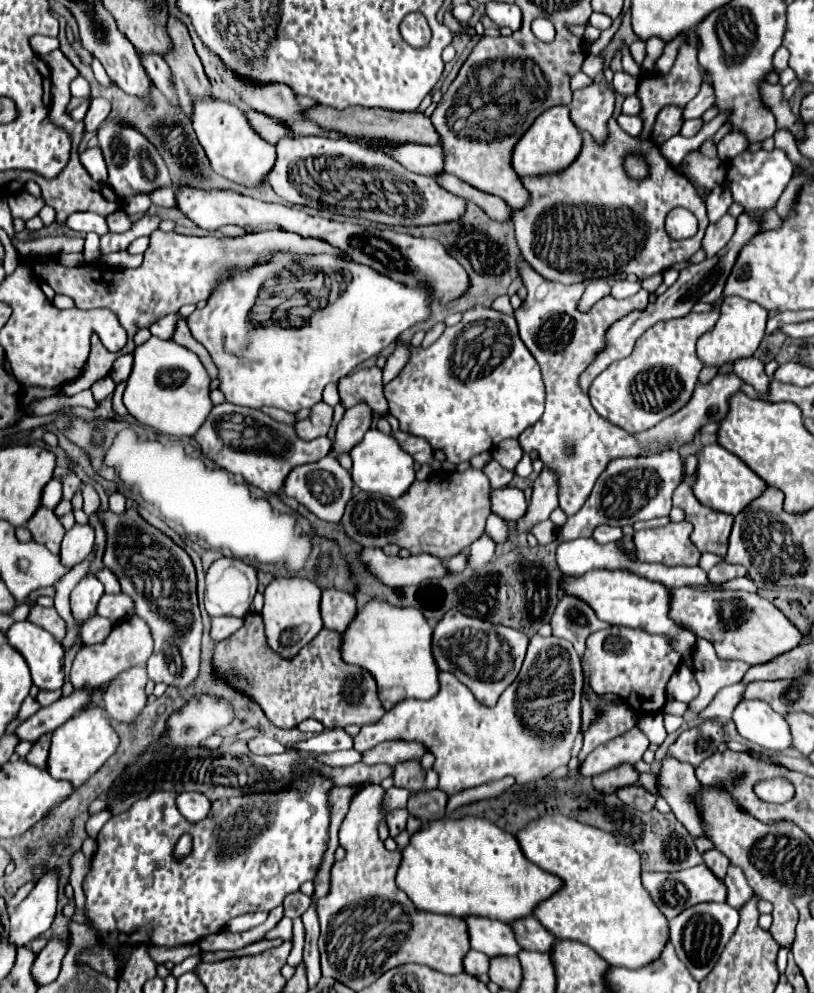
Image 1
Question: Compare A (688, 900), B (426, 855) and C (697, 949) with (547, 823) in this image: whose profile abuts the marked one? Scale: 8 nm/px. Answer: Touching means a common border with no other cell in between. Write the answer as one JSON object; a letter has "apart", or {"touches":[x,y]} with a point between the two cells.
{"A":{"touches":[651,899]},"B":{"touches":[543,870]},"C":{"touches":[668,930]}}

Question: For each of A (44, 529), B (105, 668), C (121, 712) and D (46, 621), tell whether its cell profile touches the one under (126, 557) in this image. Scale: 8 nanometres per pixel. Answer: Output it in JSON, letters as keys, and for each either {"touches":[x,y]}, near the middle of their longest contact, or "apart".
{"A":"apart","B":{"touches":[151,635]},"C":{"touches":[147,673]},"D":"apart"}

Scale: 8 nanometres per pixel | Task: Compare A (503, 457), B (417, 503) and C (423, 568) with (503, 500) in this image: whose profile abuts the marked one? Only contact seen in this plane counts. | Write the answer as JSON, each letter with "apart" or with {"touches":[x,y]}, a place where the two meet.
{"A":"apart","B":{"touches":[488,501]},"C":"apart"}

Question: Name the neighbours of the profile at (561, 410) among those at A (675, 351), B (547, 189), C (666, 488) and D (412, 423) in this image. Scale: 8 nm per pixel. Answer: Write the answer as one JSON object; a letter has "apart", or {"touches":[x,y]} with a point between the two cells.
{"A":{"touches":[607,419]},"B":{"touches":[547,277]},"C":{"touches":[599,476]},"D":{"touches":[540,372]}}

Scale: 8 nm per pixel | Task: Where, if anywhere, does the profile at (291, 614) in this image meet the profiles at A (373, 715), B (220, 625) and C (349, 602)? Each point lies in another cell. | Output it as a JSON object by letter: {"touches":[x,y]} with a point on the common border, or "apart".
{"A":{"touches":[282,656]},"B":"apart","C":{"touches":[319,609]}}

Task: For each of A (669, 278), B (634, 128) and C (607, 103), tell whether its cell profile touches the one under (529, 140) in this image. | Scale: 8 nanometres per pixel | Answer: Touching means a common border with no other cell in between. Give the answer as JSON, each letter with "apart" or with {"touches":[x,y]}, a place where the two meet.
{"A":"apart","B":"apart","C":{"touches":[571,120]}}

